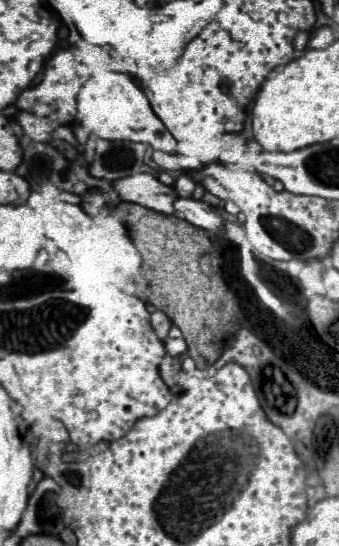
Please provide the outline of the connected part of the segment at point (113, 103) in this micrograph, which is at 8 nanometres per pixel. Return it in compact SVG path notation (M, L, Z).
M98 73L88 79L78 93L78 123L92 135L108 141L146 143L164 153L176 153L178 143L154 115L144 91L124 73Z

